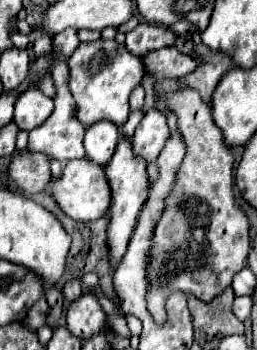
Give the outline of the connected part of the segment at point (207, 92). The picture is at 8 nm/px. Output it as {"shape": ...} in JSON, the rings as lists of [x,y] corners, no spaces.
{"shape":[[[193,34],[191,38],[195,42],[195,50],[199,52],[199,58],[203,62],[195,68],[193,74],[187,74],[183,80],[187,86],[195,88],[201,94],[201,98],[209,104],[217,82],[231,66],[231,58],[227,58],[227,54],[215,54],[213,50],[207,50],[207,46],[203,46],[199,34]]]}

